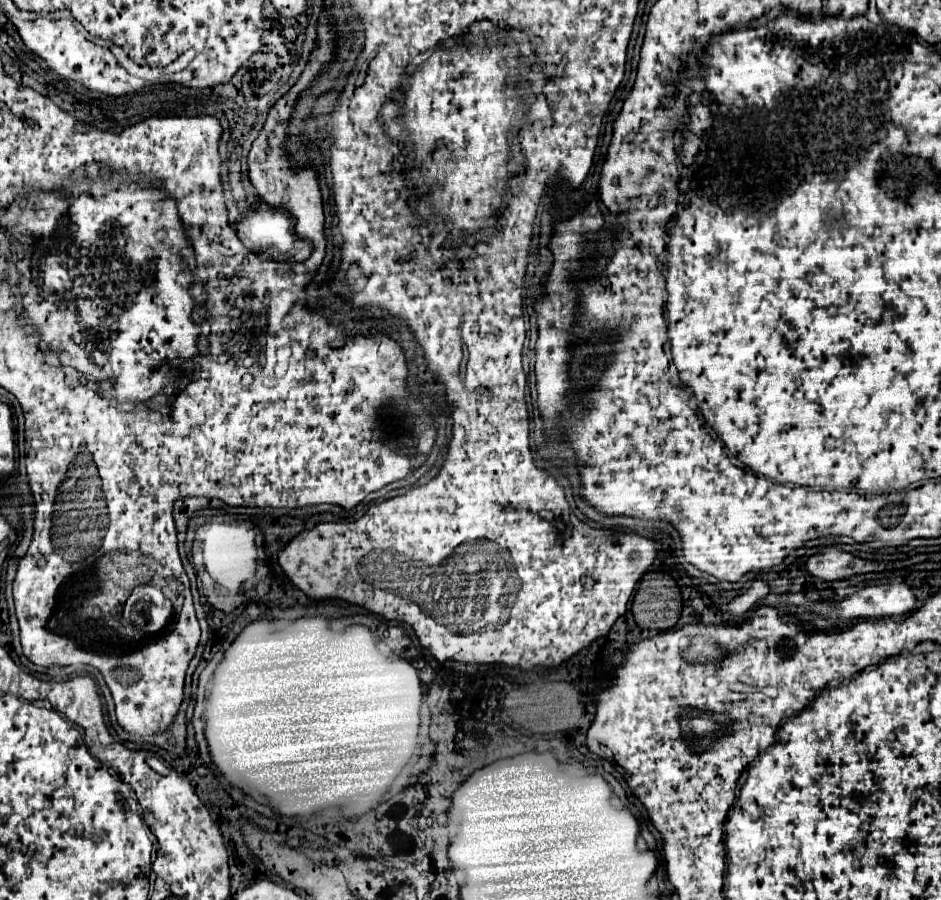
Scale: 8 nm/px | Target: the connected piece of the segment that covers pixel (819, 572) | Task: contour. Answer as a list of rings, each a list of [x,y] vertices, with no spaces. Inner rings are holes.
[[[825,548],[819,554],[809,556],[807,560],[807,572],[811,576],[823,578],[823,580],[841,580],[855,574],[873,572],[873,562],[857,558],[849,552],[841,552],[837,548]]]

